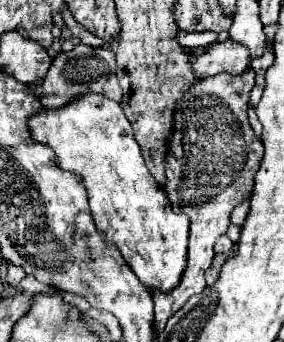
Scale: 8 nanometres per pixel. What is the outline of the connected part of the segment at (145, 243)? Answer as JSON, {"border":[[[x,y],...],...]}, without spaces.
{"border":[[[101,93],[81,95],[69,101],[65,107],[55,109],[39,109],[35,117],[27,121],[31,137],[37,143],[49,145],[55,151],[55,163],[63,171],[71,171],[83,177],[83,183],[89,193],[89,205],[97,227],[105,233],[105,239],[119,247],[125,263],[139,277],[145,287],[155,287],[161,291],[171,291],[187,265],[187,235],[189,235],[189,217],[185,213],[173,213],[173,207],[165,195],[165,191],[157,185],[153,175],[147,171],[145,161],[141,157],[139,145],[133,137],[133,127],[125,117],[119,103],[107,99]]]}

